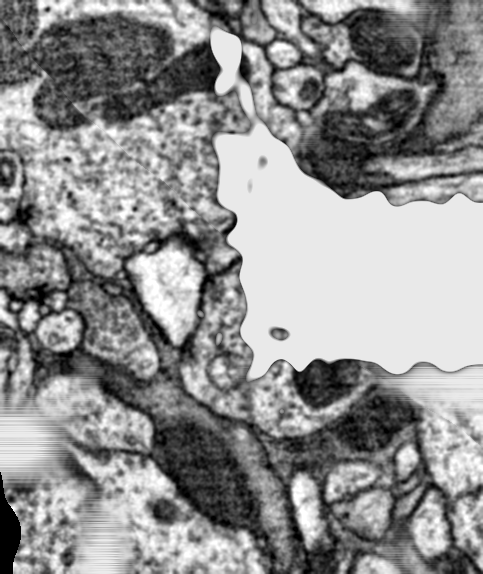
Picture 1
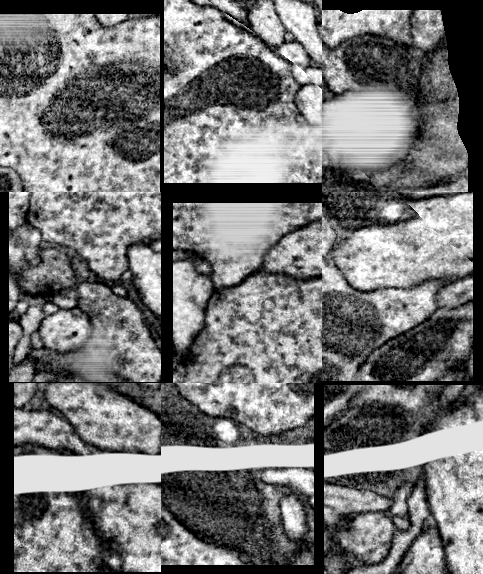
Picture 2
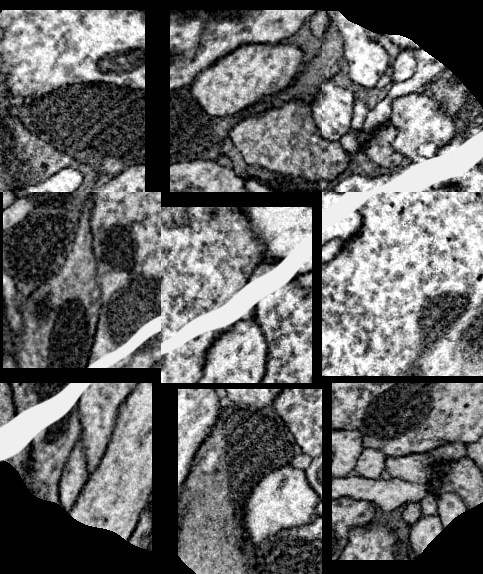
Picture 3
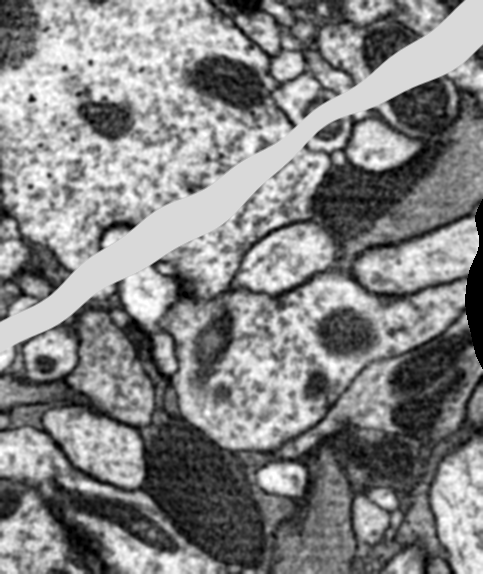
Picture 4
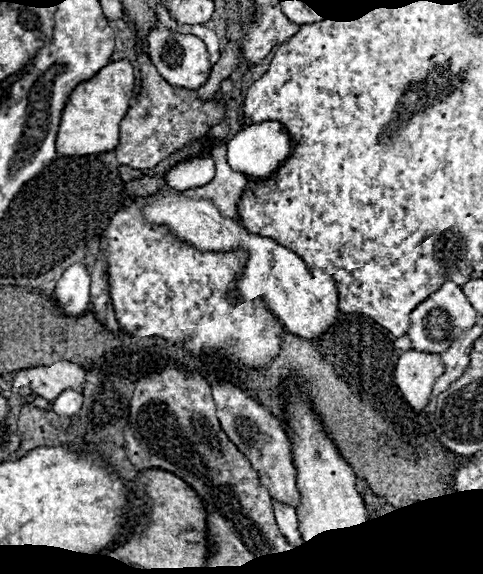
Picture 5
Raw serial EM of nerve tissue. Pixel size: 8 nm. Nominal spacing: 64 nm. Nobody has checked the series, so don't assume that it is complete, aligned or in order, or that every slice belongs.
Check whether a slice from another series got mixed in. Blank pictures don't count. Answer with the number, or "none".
none

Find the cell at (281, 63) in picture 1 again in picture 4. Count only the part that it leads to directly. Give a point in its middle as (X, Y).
(290, 64)

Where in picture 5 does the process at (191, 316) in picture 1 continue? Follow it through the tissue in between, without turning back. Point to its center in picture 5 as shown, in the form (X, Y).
(259, 149)

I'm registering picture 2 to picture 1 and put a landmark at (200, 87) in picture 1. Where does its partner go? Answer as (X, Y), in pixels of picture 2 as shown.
(228, 100)

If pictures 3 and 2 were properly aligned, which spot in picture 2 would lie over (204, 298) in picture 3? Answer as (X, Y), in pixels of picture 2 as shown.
(277, 306)

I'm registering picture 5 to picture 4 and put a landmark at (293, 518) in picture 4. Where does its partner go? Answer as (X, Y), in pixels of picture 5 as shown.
(31, 310)

